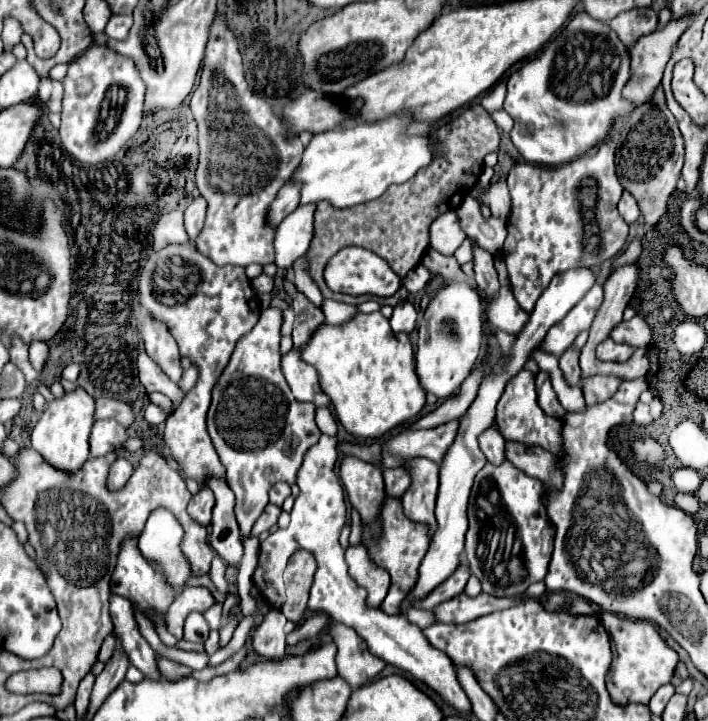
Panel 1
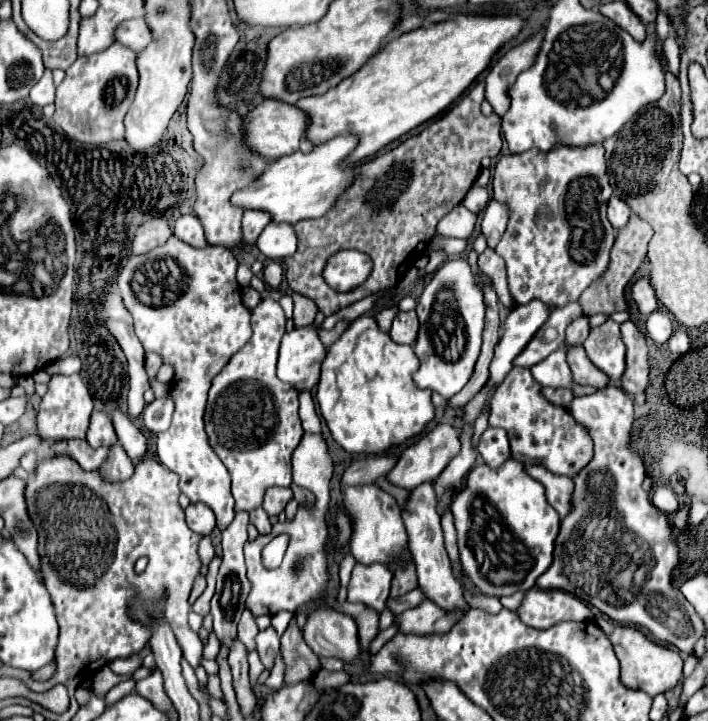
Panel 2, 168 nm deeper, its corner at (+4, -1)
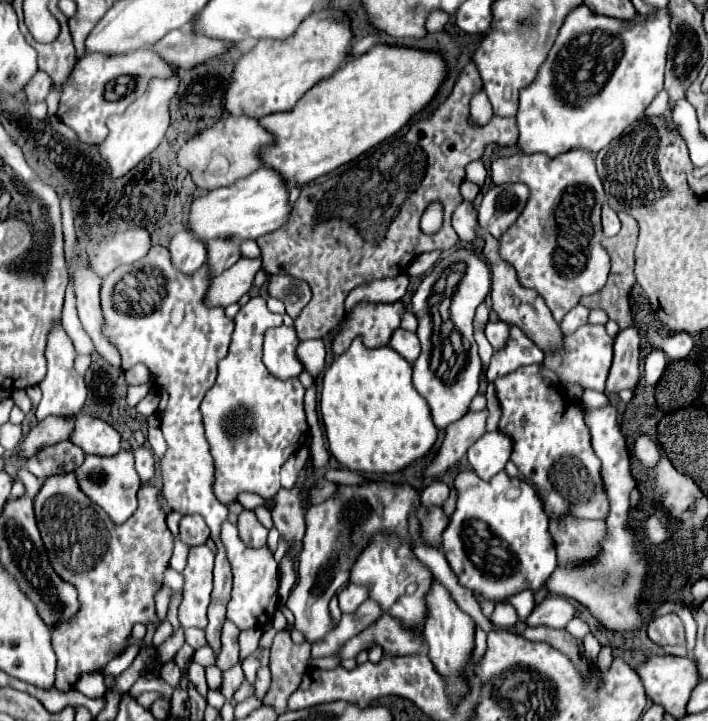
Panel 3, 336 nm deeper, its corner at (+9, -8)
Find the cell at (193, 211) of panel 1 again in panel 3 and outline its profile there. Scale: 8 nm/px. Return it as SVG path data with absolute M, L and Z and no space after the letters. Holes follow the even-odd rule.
M186 229L178 231L172 237L168 249L172 253L172 263L182 273L194 273L204 265L204 243L196 241L196 237L192 237L192 233Z

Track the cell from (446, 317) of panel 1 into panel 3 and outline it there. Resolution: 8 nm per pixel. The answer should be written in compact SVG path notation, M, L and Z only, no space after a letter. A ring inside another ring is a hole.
M458 249L432 267L412 297L412 311L418 319L422 353L414 363L414 387L426 397L434 425L446 429L460 419L480 385L480 357L474 341L474 313L490 291L490 269L472 249Z

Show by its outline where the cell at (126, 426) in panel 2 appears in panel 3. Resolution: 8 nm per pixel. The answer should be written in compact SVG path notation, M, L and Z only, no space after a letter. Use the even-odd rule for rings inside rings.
M132 447L132 455L134 455L134 467L136 467L136 473L140 475L140 479L142 479L142 483L148 483L150 479L152 479L152 475L154 475L154 465L156 465L156 461L154 461L154 455L152 455L152 451L148 449L148 447Z

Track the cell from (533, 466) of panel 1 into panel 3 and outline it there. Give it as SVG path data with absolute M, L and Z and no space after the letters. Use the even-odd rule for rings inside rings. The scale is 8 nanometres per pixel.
M550 515L550 535L556 543L558 551L558 563L578 563L578 561L588 561L598 555L598 545L604 537L604 523L602 521L590 521L590 519L580 519L574 515Z

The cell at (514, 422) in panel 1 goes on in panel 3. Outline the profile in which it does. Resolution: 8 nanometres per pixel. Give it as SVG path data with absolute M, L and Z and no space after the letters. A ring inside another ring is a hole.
M540 365L520 367L496 379L494 387L502 409L498 429L514 443L506 471L536 489L546 513L574 513L576 517L604 519L608 501L600 483L600 459L592 451L582 407L566 401L554 385L544 383Z

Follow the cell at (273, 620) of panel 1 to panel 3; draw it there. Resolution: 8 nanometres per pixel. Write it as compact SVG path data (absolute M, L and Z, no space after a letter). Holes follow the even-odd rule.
M260 667L258 669L258 677L256 677L254 687L256 687L256 697L262 699L266 695L268 687L270 687L270 669L268 667Z

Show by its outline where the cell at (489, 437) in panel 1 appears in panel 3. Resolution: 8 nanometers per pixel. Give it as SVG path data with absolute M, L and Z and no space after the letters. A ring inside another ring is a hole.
M484 433L470 449L468 449L468 461L472 469L484 479L490 481L498 471L504 469L512 453L512 441L500 433Z

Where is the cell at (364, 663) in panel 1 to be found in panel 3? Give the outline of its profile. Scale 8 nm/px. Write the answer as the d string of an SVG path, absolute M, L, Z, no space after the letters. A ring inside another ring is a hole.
M382 481L380 487L374 483L366 483L360 487L342 485L338 487L338 493L326 503L308 507L304 545L298 555L298 583L292 589L286 605L296 617L294 627L306 637L310 645L322 641L332 629L336 629L336 623L330 621L328 603L350 579L350 567L356 559L350 559L348 555L356 557L368 543L368 537L372 539L378 531L398 533L404 541L410 543L408 513L412 509L418 509L424 539L430 545L438 547L442 539L440 535L448 525L448 517L442 513L440 507L432 507L430 511L426 511L420 505L418 491L408 485L392 485L386 481Z

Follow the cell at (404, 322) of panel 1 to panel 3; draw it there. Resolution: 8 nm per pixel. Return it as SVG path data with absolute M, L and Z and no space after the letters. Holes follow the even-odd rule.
M398 327L390 339L390 347L394 351L398 351L406 361L414 363L416 357L420 355L420 341L418 335L414 331L406 331L402 327Z

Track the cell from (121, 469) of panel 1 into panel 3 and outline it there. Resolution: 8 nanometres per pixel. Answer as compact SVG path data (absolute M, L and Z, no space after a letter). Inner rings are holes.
M120 451L112 457L98 457L98 455L86 455L82 467L76 471L80 489L98 503L116 523L124 523L134 511L136 511L136 491L140 487L140 477L134 471L134 457L128 451Z

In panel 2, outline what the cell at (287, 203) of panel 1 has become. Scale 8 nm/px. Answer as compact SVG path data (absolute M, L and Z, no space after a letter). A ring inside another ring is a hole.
M249 210L243 214L243 222L241 222L241 230L243 230L243 240L247 244L255 244L257 234L261 234L261 230L269 224L269 218L265 218L265 214L257 212L257 210Z

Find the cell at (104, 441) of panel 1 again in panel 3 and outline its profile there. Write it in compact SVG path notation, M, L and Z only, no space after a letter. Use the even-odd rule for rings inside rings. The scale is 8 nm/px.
M80 415L72 433L72 443L90 455L116 455L120 451L120 433L106 421Z

